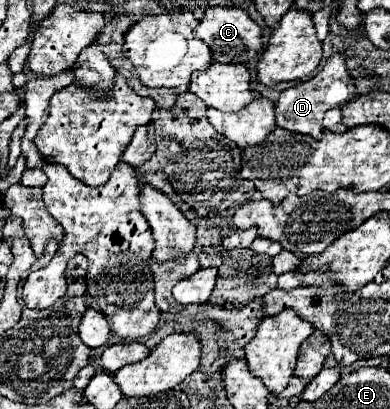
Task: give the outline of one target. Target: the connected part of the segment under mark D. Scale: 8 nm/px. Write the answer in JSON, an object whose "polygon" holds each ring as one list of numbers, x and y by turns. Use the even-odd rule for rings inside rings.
{"polygon":[[333,54,325,62,323,70,317,76,313,76,311,80,299,82,297,86,291,86,291,88,281,92,281,96,279,96,277,104,275,104,277,126,285,128,285,130,291,130,291,132,309,134,315,140,319,140,321,134,323,134,323,114,329,108,343,106,353,98,355,98,355,84,353,84,353,78,347,72,345,58,341,54]]}

